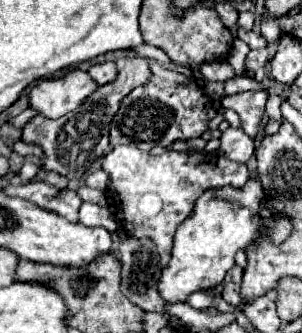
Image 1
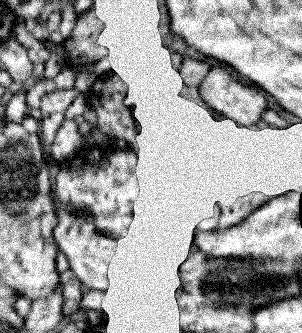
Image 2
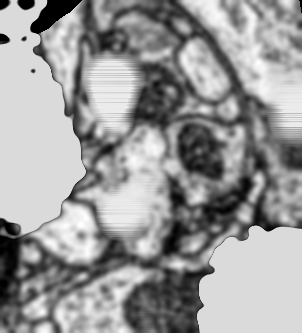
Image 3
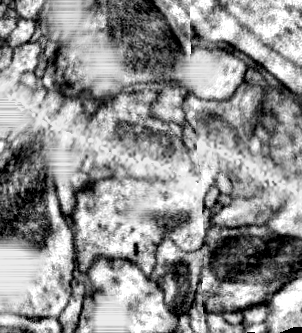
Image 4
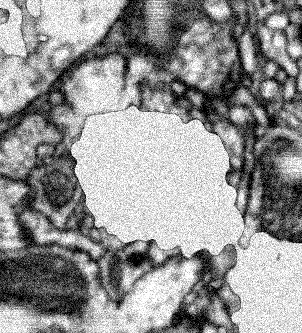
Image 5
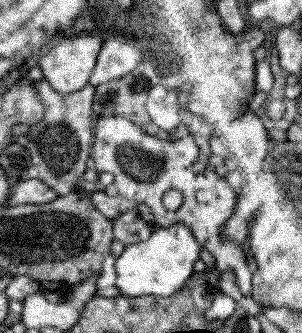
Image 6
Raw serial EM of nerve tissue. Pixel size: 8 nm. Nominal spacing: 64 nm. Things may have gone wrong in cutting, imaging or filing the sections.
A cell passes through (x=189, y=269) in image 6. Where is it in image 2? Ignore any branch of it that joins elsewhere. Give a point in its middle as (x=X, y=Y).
(x=100, y=259)

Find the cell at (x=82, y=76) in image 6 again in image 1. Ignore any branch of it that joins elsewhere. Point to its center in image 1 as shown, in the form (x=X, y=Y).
(x=53, y=99)

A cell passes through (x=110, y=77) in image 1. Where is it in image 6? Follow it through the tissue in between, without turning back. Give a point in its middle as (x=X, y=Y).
(x=115, y=58)

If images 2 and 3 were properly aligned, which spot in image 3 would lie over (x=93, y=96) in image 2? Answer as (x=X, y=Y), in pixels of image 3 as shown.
(x=224, y=209)

